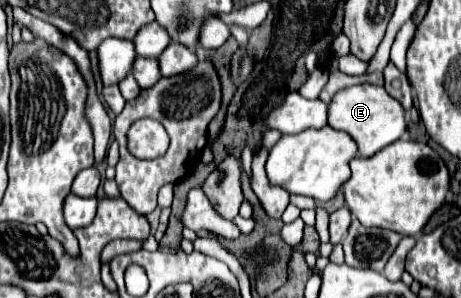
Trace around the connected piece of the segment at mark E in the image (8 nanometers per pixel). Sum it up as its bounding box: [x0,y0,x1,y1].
[327,83,407,157]

